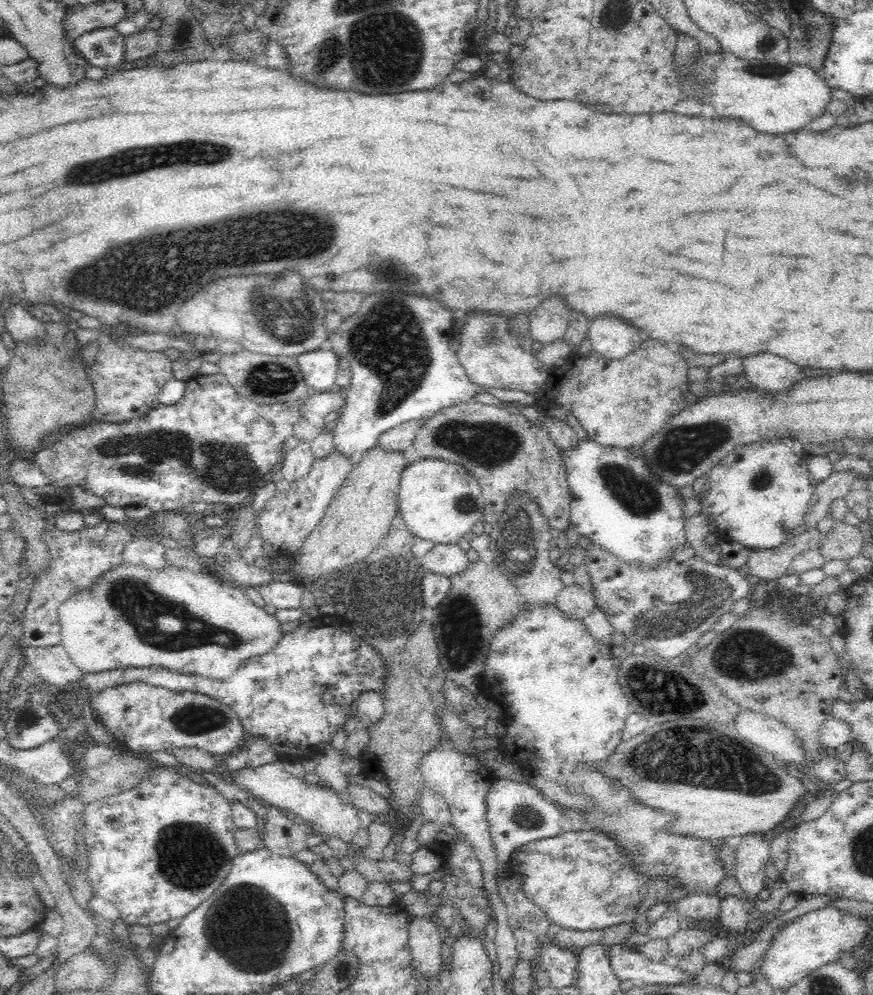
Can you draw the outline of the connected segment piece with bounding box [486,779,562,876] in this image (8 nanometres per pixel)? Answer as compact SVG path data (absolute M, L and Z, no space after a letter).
M496 779L491 782L486 795L486 818L490 836L498 862L498 876L505 875L512 852L528 842L560 836L562 812L550 801L544 799L540 791L524 781Z

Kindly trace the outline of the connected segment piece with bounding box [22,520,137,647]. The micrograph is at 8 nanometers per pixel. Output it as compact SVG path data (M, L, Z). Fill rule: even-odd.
M103 520L92 527L74 532L60 530L50 524L42 534L50 551L47 571L38 574L38 580L29 592L24 610L24 647L56 647L61 644L62 632L57 610L59 606L78 592L95 583L99 576L124 563L123 550L137 533L122 522Z

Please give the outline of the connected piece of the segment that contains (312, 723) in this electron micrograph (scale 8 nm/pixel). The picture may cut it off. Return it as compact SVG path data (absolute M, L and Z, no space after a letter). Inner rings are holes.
M304 619L301 625L294 632L284 633L276 648L261 656L254 656L245 659L237 668L237 672L228 680L212 680L200 675L183 674L168 671L160 667L126 668L115 669L102 673L88 673L84 678L75 684L74 687L64 689L64 692L87 692L95 695L102 690L121 686L121 684L146 683L149 686L160 686L173 692L198 692L205 696L210 696L226 707L232 708L239 716L240 722L247 737L264 736L272 741L272 747L278 755L278 760L297 759L299 761L312 760L319 748L324 743L332 741L332 734L340 726L350 721L355 711L356 702L360 696L367 692L382 692L384 690L383 678L386 676L386 663L376 651L376 648L368 645L364 639L358 637L352 626L313 626L309 619ZM322 694L334 696L334 703L324 705L322 703Z

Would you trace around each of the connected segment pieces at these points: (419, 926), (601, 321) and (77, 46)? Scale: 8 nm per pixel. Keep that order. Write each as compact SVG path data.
M410 916L409 947L418 974L432 978L442 968L442 938L434 918Z
M612 316L592 320L588 336L594 352L610 360L620 360L632 354L644 340L638 328Z
M112 28L84 32L73 40L73 49L90 65L114 68L123 61L124 38Z

